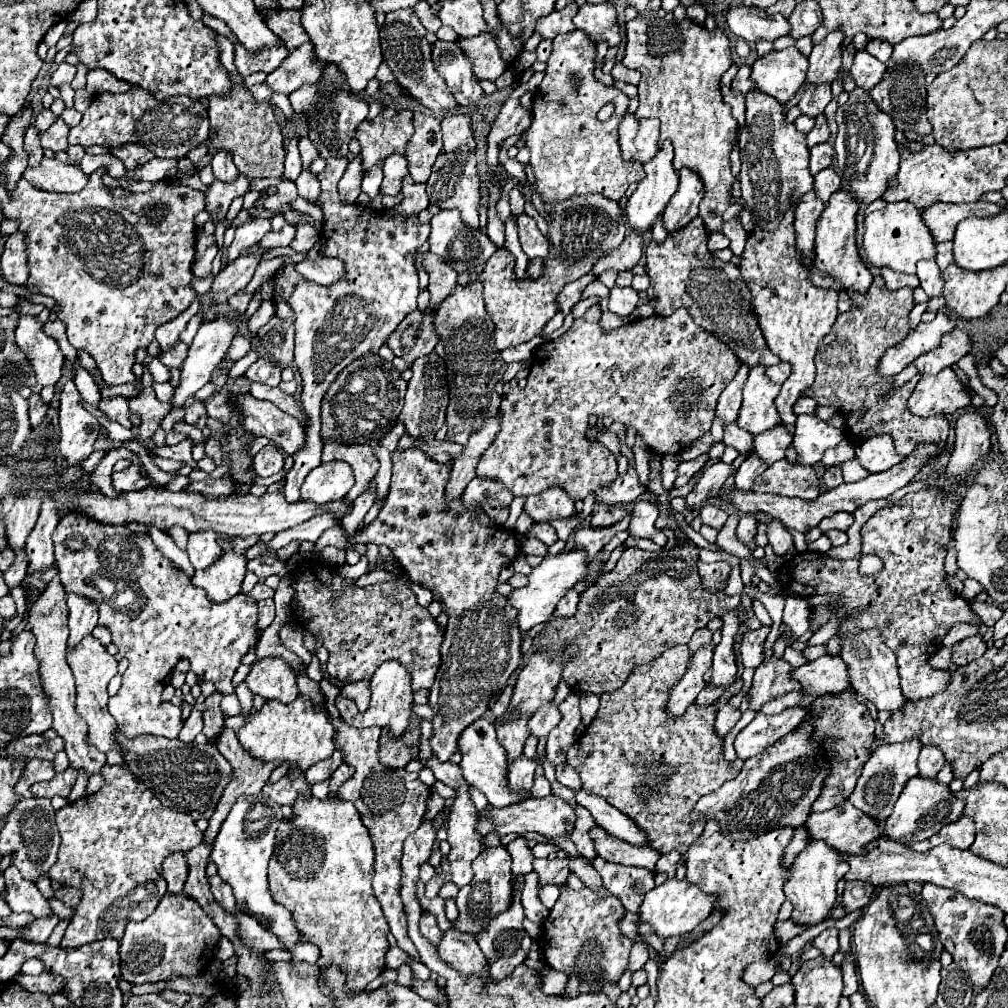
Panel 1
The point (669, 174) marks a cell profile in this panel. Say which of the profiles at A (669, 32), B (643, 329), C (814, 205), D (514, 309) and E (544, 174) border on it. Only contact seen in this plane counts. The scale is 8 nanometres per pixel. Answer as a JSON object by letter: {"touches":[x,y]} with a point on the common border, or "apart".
{"A":{"touches":[673,152]},"B":"apart","C":"apart","D":{"touches":[626,220]},"E":{"touches":[643,173]}}

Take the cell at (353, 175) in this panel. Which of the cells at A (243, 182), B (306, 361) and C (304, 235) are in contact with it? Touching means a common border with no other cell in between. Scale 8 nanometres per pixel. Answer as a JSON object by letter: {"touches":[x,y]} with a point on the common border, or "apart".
{"A":"apart","B":{"touches":[338,190]},"C":"apart"}

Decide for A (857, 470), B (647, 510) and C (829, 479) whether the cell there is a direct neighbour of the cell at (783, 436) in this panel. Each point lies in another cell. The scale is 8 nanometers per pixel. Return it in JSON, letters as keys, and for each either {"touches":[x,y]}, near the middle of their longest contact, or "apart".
{"A":"apart","B":"apart","C":"apart"}

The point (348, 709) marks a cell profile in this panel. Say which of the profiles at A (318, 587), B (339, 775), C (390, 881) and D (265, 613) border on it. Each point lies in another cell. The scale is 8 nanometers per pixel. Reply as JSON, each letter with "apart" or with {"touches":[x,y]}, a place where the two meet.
{"A":{"touches":[402,665]},"B":"apart","C":{"touches":[358,726]},"D":"apart"}

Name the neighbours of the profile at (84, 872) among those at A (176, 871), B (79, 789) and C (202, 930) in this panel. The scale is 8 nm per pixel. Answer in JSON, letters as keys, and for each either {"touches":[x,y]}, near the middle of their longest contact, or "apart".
{"A":{"touches":[161,865]},"B":{"touches":[77,799]},"C":{"touches":[143,919]}}

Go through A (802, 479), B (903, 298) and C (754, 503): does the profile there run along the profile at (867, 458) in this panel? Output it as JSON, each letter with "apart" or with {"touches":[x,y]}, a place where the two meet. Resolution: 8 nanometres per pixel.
{"A":"apart","B":{"touches":[883,434]},"C":{"touches":[887,469]}}

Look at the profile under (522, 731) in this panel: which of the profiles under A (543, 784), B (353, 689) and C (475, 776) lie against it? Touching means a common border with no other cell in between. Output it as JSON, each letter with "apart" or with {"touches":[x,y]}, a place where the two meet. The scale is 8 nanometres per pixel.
{"A":"apart","B":"apart","C":{"touches":[500,744]}}

